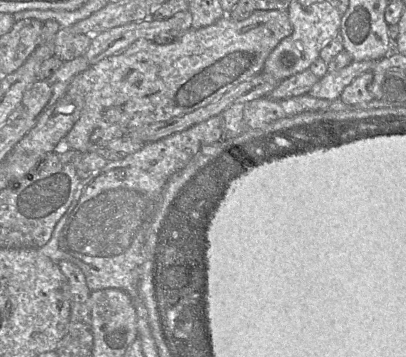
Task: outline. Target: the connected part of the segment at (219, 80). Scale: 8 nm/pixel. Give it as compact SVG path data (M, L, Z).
M257 10L241 21L232 20L225 15L210 26L190 28L166 45L139 39L123 51L89 66L72 79L66 93L80 95L83 108L63 144L66 148L87 153L91 150L90 135L100 124L116 124L130 131L202 108L240 83L261 73L269 54L291 33L292 25L287 10Z

